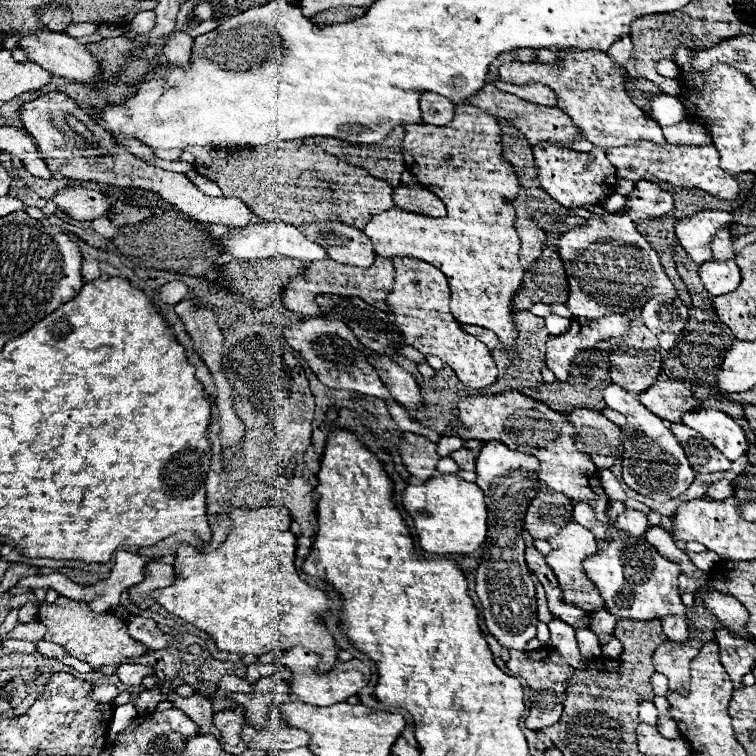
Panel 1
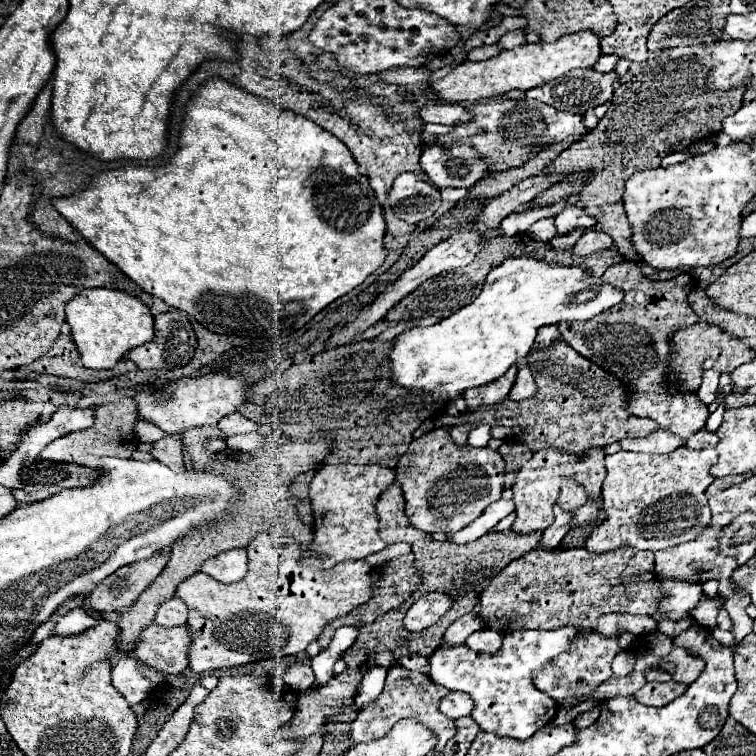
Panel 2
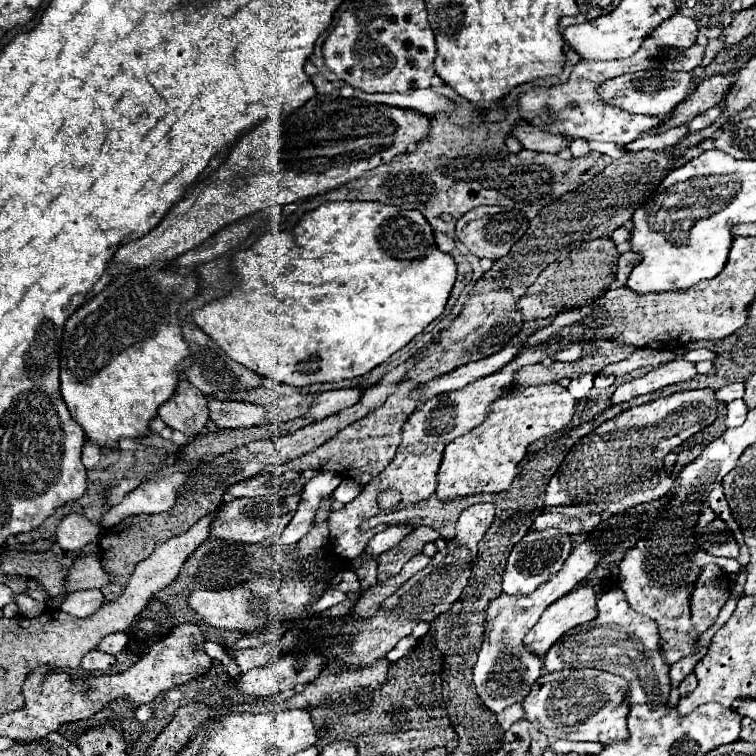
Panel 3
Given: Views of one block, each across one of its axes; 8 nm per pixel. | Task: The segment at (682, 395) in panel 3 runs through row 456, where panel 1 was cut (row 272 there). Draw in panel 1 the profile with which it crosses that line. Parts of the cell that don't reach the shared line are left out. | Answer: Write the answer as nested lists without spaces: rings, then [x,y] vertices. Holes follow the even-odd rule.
[[[640,180],[634,182],[634,192],[630,192],[626,198],[626,212],[606,216],[596,214],[594,218],[588,218],[584,226],[560,232],[558,240],[554,242],[570,286],[566,306],[574,316],[598,318],[608,314],[626,314],[640,308],[648,296],[676,296],[676,290],[670,278],[664,274],[658,254],[636,230],[638,222],[672,210],[672,196],[658,184]]]

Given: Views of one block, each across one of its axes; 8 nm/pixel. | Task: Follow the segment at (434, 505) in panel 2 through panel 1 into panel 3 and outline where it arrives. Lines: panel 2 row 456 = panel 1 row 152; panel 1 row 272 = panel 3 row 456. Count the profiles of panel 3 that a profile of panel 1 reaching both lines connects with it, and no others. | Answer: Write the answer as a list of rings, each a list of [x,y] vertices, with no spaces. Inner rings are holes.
[[[540,384],[540,386],[516,386],[508,396],[492,404],[488,420],[470,434],[456,438],[444,450],[444,460],[438,470],[438,498],[458,498],[468,494],[498,494],[504,492],[514,476],[516,466],[524,458],[526,448],[538,438],[550,436],[562,430],[574,416],[572,394],[560,384]]]

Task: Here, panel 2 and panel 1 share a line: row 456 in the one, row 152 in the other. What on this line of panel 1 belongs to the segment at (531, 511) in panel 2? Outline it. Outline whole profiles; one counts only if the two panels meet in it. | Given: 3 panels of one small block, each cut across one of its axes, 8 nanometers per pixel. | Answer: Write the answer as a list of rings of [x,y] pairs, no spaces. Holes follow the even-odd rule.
[[[542,142],[532,146],[538,182],[550,198],[566,208],[582,208],[586,204],[600,204],[612,196],[616,188],[616,170],[608,162],[604,150],[594,148],[590,152],[576,152],[560,144],[562,142]]]

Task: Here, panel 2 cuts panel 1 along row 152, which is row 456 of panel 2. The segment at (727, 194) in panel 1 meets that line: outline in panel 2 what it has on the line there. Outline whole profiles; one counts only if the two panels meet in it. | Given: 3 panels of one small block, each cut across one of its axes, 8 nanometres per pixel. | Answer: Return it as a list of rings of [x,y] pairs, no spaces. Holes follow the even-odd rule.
[[[678,448],[672,454],[662,456],[636,452],[616,452],[606,456],[608,474],[602,484],[606,520],[590,534],[586,550],[604,552],[630,546],[636,550],[658,552],[694,540],[708,528],[710,508],[704,492],[714,480],[710,468],[716,460],[716,448]]]

